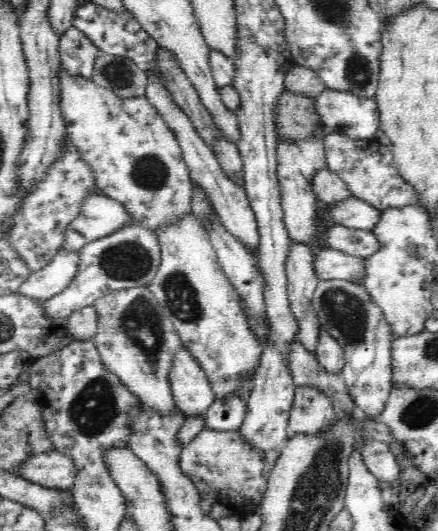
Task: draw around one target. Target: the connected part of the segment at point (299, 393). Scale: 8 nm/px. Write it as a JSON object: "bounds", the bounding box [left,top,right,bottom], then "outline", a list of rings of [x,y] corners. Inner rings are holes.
{"bounds":[289,386,338,435],"outline":[[[297,386],[289,413],[290,433],[316,435],[338,421],[332,402],[317,387]]]}

